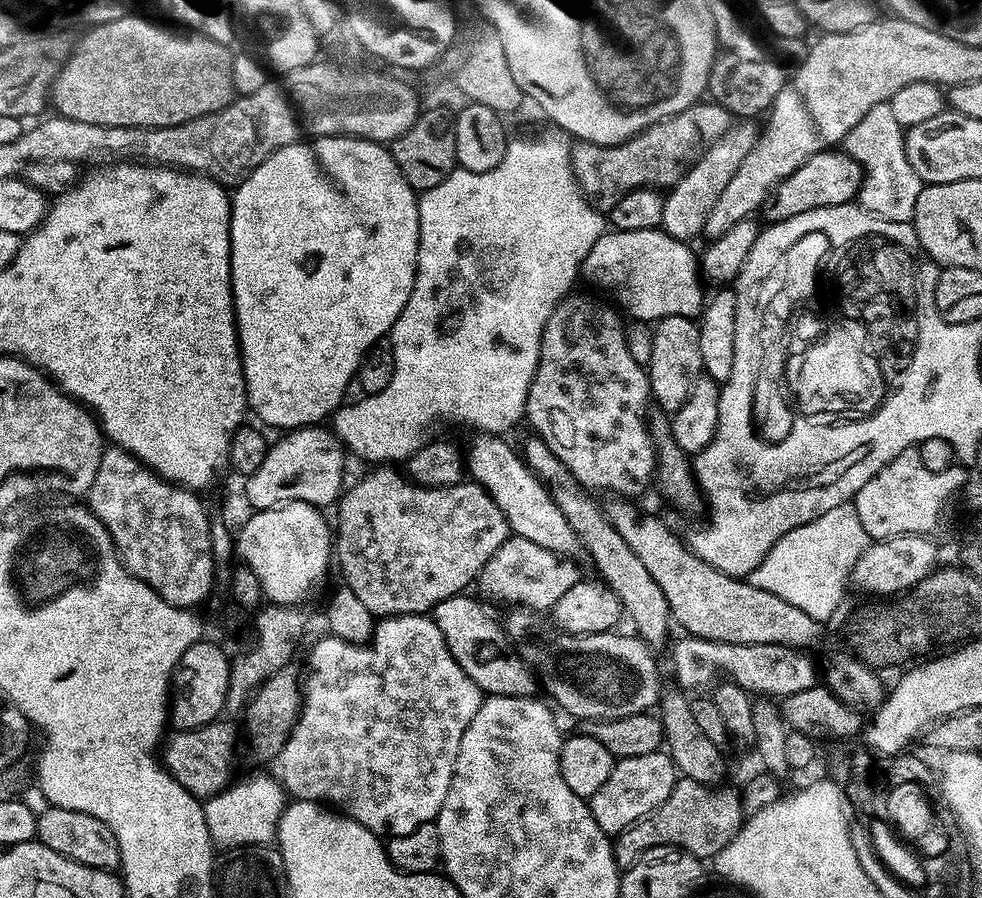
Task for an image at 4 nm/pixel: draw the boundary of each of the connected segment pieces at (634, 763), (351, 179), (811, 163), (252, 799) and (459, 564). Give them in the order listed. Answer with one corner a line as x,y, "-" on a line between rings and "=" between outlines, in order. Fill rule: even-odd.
660,750
609,759
602,782
598,782
598,786
594,786
586,798
586,807
594,826
598,826
605,834
617,832
631,820
646,815
666,794
674,779
674,765
663,751
658,751
=
317,136
314,140
299,140
293,144
278,146
270,154
263,156
248,173
235,184
231,185
228,198
228,305
232,307
232,337
236,343
236,361
240,374
240,399
247,415
257,424
268,430
283,430
286,428
307,428
315,425
340,399
347,388
353,387
356,379
356,367
362,350
376,337
385,335
388,327
394,322
398,310
402,310
402,302
406,302
406,294
410,290
410,282
414,274
414,258
416,257
416,197
413,189
400,177
394,166
391,155
383,147
366,144
347,136
=
821,150
811,152
785,173
776,182
774,191
761,204
754,217
754,224
767,234
778,226
786,226
786,222
798,218
798,214
806,214
806,210
822,210
822,206
838,206
848,204
855,194
858,185
858,173
848,159
838,150
=
260,782
255,786
245,786
217,800
207,801
212,833
221,849
237,848
247,844
272,846
279,841
284,829
284,819
294,800
287,787
279,783
268,783
=
376,458
365,464
368,465
361,472
356,472
353,476
351,473
347,477
344,487
340,489
334,500
334,505
336,504
336,512
334,508
334,568
338,573
339,587
346,594
350,594
350,598
354,598
354,602
359,602
366,610
366,614
370,614
377,622
391,622
402,618
410,618
411,616
439,613
445,604
449,604
463,593
460,592
463,588
465,591
471,585
474,570
478,570
478,566
482,566
484,559
499,544
516,535
516,528
510,522
508,512
505,511
503,505
493,496
493,493
491,496
490,493
476,488
472,478
455,480
449,484
428,483
417,479
410,468
410,473
408,473
408,468
404,465
407,463
400,458

